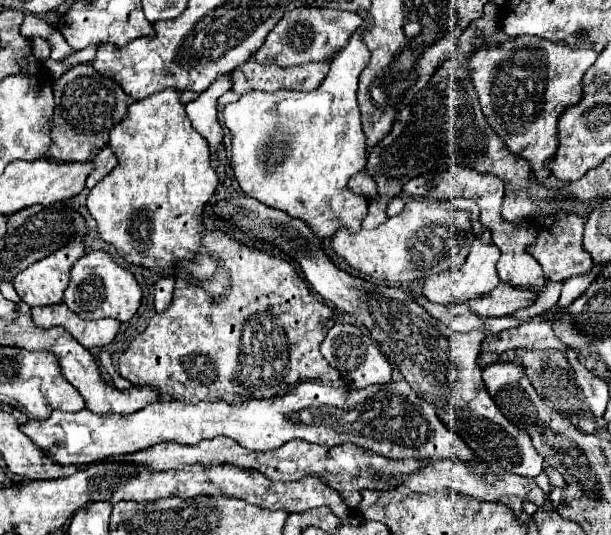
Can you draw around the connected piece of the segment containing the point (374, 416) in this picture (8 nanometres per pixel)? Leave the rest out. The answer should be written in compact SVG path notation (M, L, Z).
M391 380L387 384L373 384L367 388L353 388L349 384L315 384L315 382L301 382L295 390L291 390L285 396L269 398L269 400L247 400L241 404L227 404L227 402L197 402L197 404L185 404L179 400L159 400L153 404L147 404L145 408L133 412L133 414L109 414L101 416L87 408L67 414L61 410L55 410L51 418L45 420L29 420L25 426L21 426L23 432L37 444L45 454L57 460L59 464L91 464L99 462L111 456L127 456L145 448L151 448L161 442L177 442L177 444L197 444L201 438L215 438L217 434L229 436L237 440L241 446L249 450L275 450L281 444L301 438L305 442L321 444L321 446L337 446L337 444L357 444L361 448L373 450L387 458L459 458L463 462L473 462L473 452L463 442L461 436L451 432L441 418L435 414L433 406L419 398L411 386L405 380Z

